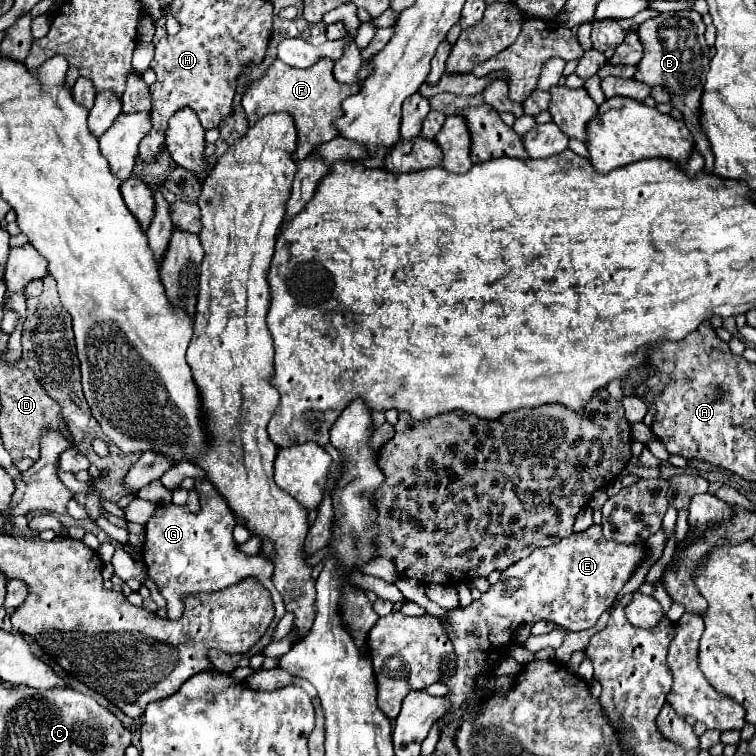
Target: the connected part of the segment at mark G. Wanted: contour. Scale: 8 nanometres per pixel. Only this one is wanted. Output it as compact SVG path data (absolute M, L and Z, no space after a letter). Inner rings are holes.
M197 481L197 491L201 495L199 513L191 513L187 507L179 507L175 503L159 503L153 517L145 525L143 561L147 565L147 575L155 581L161 595L165 597L167 617L171 620L181 618L184 611L183 597L187 593L219 591L239 583L243 577L253 575L269 589L275 603L275 617L267 629L267 637L273 637L279 619L285 615L283 597L273 585L275 565L265 557L249 557L237 549L233 539L235 519L211 483Z

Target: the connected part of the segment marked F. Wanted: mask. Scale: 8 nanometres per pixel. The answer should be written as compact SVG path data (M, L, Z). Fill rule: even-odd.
M323 57L315 65L307 69L295 69L279 59L271 63L271 67L263 73L263 77L249 81L245 93L243 93L243 109L249 119L249 127L263 115L275 113L275 111L285 111L293 117L295 127L297 127L297 151L293 153L293 159L305 159L315 145L331 141L337 137L335 129L331 129L331 121L339 117L341 113L341 101L347 99L349 95L355 95L359 91L359 85L341 85L333 77L333 61Z

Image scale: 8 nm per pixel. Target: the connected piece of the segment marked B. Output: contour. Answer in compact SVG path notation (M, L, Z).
M673 11L659 13L657 17L647 19L637 29L639 41L643 45L643 59L635 65L635 79L647 83L649 87L661 85L671 93L671 105L679 109L685 117L687 129L695 137L695 149L705 157L705 171L713 171L713 157L707 137L699 129L699 99L703 93L705 77L709 71L709 47L705 43L705 23L697 11Z

